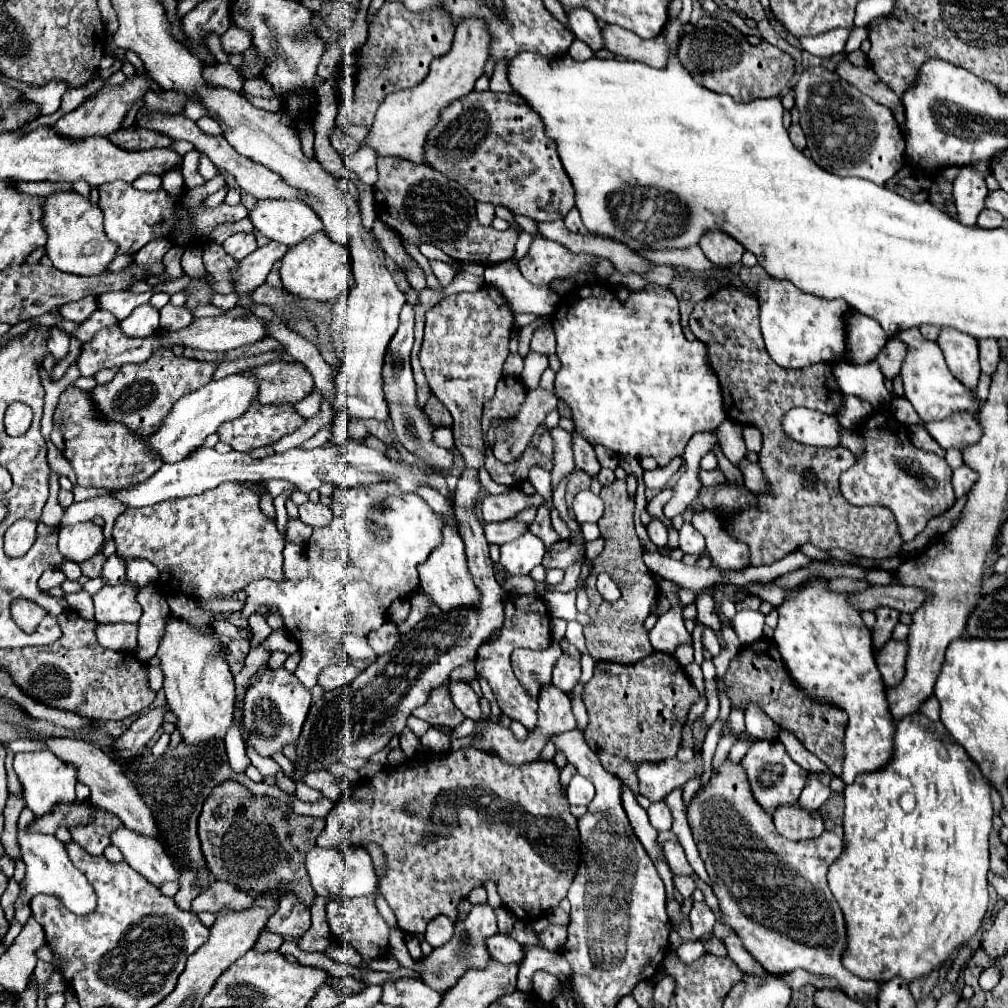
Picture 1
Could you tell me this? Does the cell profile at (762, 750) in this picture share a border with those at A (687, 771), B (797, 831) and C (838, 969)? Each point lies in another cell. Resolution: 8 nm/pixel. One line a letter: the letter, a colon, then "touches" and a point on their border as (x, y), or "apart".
A: apart
B: touches (784, 805)
C: touches (752, 793)

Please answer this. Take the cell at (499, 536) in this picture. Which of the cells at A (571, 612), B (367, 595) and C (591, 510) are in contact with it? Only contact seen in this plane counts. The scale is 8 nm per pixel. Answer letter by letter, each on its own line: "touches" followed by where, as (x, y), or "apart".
A: apart
B: apart
C: apart

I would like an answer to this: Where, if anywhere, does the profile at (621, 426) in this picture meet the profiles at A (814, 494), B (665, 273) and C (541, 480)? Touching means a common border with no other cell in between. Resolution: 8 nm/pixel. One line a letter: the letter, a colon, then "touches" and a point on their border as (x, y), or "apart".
A: touches (715, 375)
B: touches (659, 284)
C: apart

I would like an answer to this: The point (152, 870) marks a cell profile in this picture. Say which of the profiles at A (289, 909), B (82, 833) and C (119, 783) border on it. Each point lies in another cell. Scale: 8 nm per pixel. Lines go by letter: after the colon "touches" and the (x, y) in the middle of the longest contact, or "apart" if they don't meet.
A: apart
B: touches (111, 832)
C: touches (139, 832)

